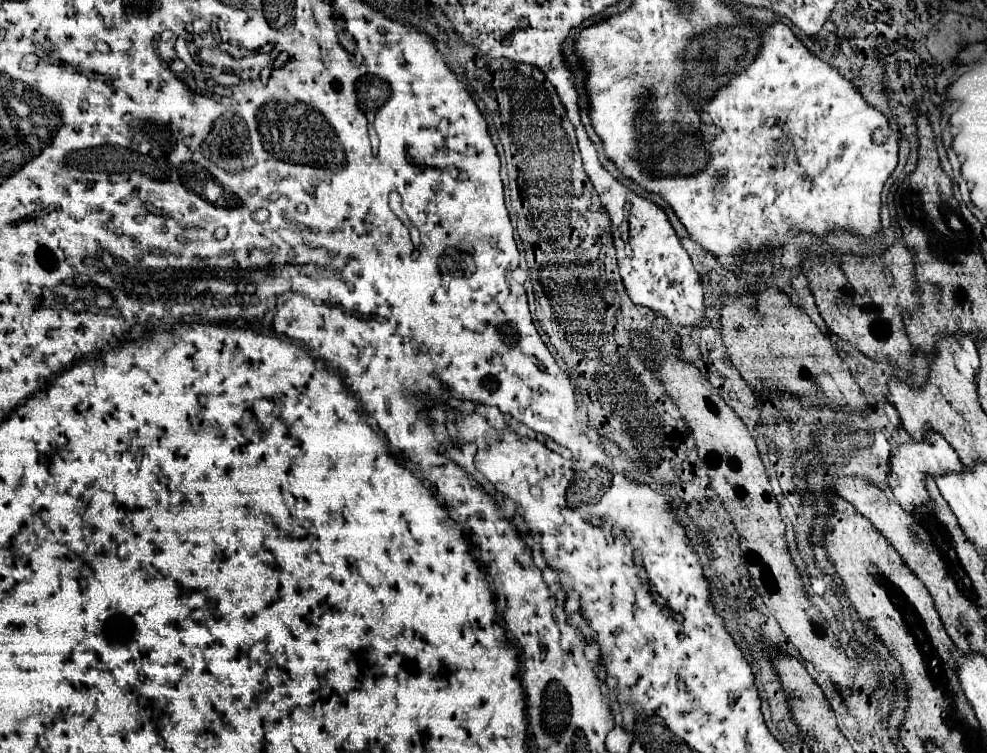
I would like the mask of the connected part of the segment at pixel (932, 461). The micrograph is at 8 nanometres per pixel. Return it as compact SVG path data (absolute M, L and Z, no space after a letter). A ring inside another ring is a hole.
M928 432L924 442L910 442L900 444L898 452L894 454L890 468L888 468L888 484L890 484L890 496L894 502L898 502L908 514L914 514L918 506L924 506L930 502L930 496L926 492L926 478L938 478L944 474L960 474L962 462L956 454L956 450L936 432Z

